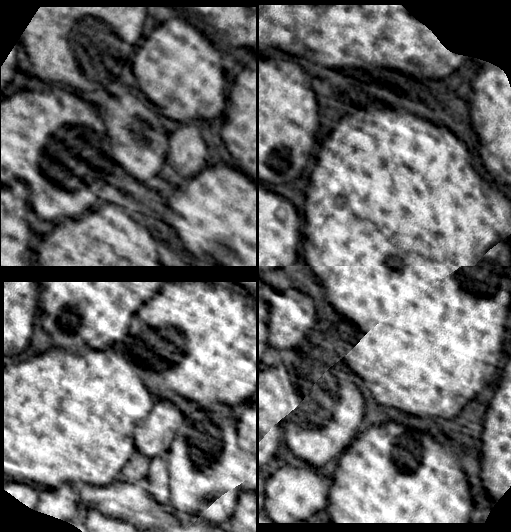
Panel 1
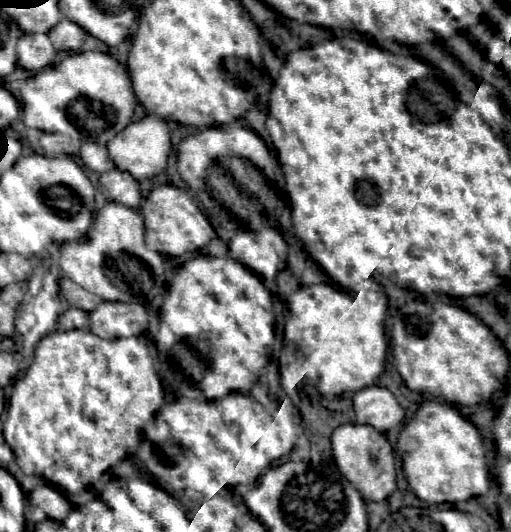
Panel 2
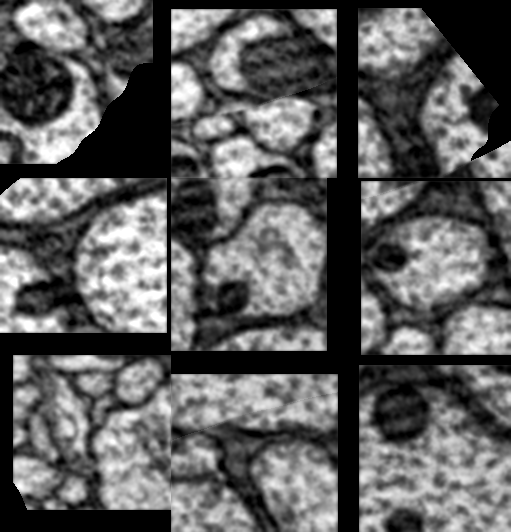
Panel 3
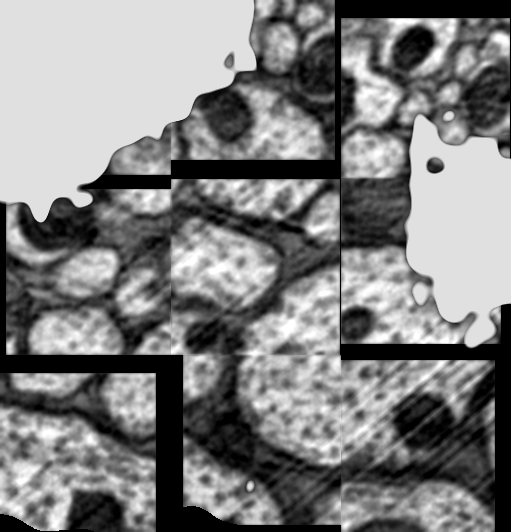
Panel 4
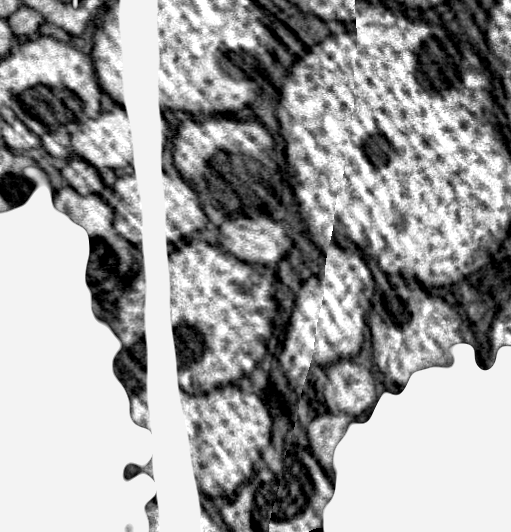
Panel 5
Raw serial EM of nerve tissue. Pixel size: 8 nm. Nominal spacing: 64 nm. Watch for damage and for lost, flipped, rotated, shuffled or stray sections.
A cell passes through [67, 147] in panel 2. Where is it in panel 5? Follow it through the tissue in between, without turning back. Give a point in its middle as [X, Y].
[18, 137]

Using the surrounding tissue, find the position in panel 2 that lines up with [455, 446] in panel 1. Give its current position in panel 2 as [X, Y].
[267, 35]

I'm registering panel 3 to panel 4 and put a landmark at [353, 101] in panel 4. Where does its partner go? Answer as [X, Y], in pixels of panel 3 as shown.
[252, 172]

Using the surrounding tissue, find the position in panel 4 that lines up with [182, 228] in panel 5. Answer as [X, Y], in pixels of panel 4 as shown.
[351, 173]

